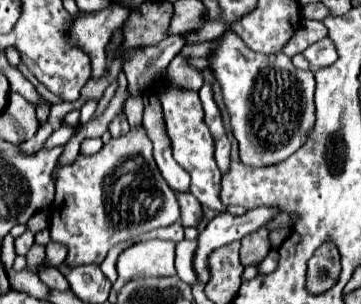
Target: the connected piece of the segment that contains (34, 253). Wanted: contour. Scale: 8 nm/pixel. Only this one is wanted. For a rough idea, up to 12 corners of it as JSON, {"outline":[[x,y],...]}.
{"outline":[[33,245],[27,253],[29,269],[37,271],[37,265],[45,259],[45,247]]}

